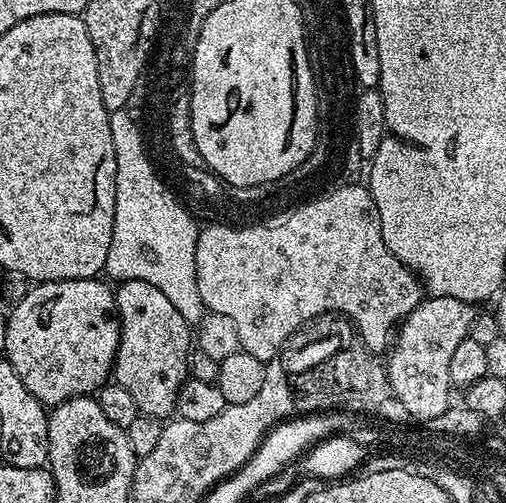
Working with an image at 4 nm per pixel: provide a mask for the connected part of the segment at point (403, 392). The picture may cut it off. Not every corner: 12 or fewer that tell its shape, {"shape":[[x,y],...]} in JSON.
{"shape":[[428,296],[400,323],[386,369],[417,414],[453,401],[450,360],[473,303]]}

